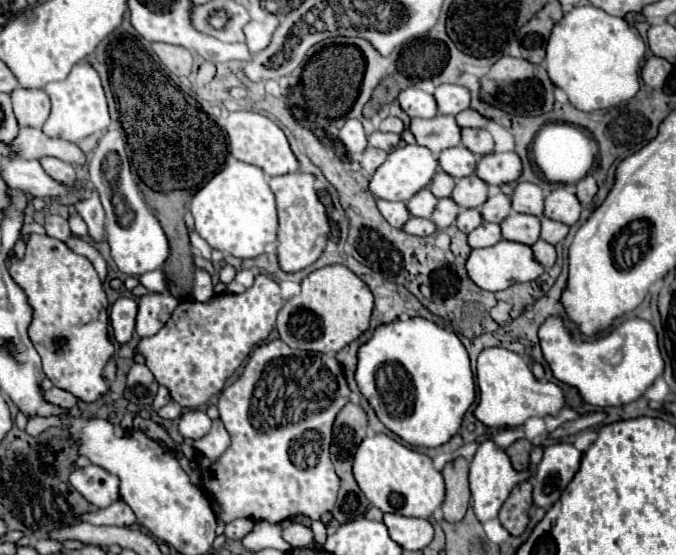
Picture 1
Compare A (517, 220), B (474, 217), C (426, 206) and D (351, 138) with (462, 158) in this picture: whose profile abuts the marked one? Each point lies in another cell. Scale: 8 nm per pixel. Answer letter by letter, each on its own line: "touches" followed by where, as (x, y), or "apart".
A: apart
B: apart
C: apart
D: apart

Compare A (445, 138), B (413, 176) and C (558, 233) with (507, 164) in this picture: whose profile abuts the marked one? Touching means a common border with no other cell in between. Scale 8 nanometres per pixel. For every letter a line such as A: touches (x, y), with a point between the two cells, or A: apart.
A: apart
B: apart
C: apart

